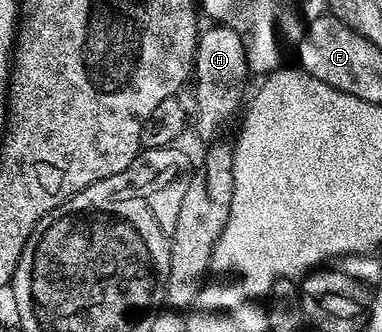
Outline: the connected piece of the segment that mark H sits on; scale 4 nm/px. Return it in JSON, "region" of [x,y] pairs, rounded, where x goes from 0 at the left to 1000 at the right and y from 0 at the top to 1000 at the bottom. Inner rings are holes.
{"region":[[[558,69],[545,81],[550,87],[529,84],[518,96],[500,223],[505,304],[516,313],[516,401],[537,431],[555,428],[576,404],[568,398],[607,358],[610,337],[634,325],[636,295],[644,289],[641,241],[657,232],[631,108],[592,75]]]}

